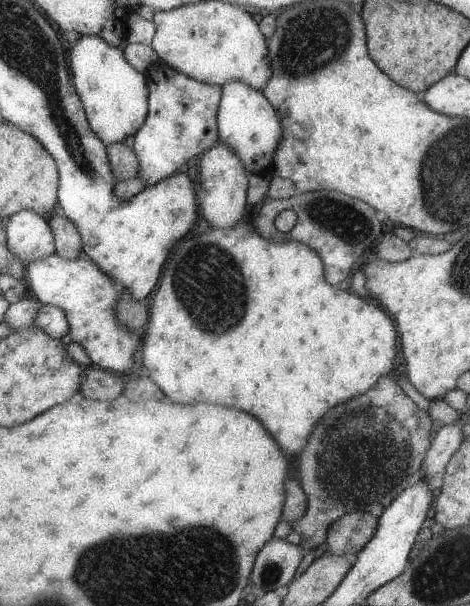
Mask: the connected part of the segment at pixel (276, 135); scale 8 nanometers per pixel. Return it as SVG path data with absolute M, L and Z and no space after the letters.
M227 81L220 89L221 96L216 112L218 142L236 153L247 174L271 175L272 154L282 135L275 109L261 91L256 91L241 81Z

